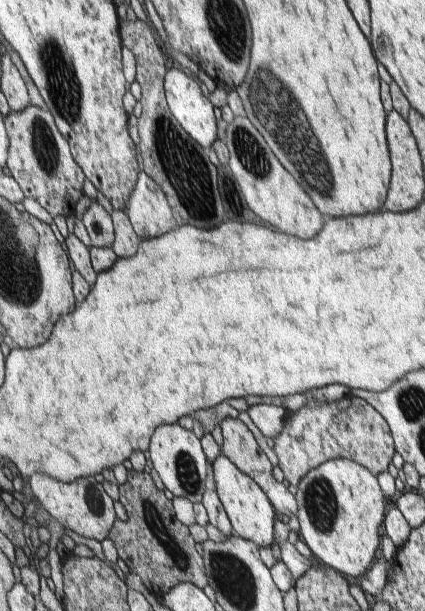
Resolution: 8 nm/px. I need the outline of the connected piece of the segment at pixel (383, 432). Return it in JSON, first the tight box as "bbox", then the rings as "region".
{"bbox":[273,391,396,486],"region":[[[316,391],[305,395],[306,405],[291,412],[292,418],[287,422],[281,437],[273,438],[278,466],[289,484],[298,486],[311,470],[337,458],[357,460],[376,476],[389,469],[395,457],[396,441],[388,420],[373,404],[353,395],[334,402],[320,402]]]}

